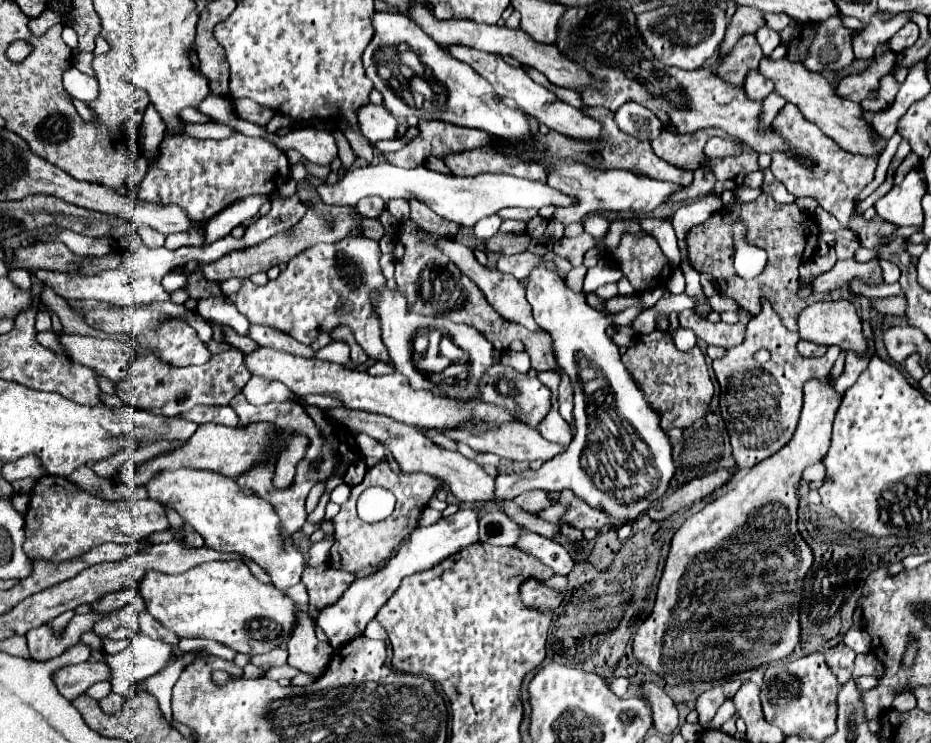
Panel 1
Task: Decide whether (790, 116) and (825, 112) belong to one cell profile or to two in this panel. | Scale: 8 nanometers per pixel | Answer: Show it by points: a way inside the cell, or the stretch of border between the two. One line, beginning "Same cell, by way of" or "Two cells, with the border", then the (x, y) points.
Two cells, with the border (787, 103), (795, 104), (804, 115), (804, 118), (816, 124), (824, 134), (832, 138), (846, 152), (865, 157), (878, 157)

